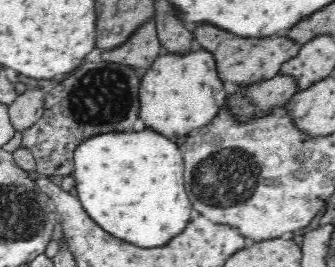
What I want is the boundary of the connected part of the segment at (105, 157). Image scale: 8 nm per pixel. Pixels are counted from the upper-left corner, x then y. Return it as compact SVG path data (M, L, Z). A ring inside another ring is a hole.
M149 128L142 131L92 135L80 143L74 151L74 178L77 198L89 218L105 232L131 243L140 249L163 247L179 235L191 219L191 201L187 199L187 189L183 187L184 159L182 150L163 134Z

